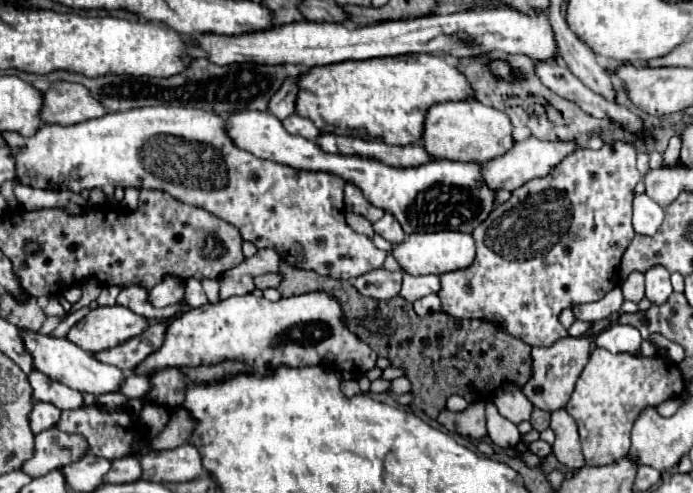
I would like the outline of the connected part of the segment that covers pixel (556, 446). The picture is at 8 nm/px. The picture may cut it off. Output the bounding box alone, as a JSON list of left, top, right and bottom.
[551,409,585,469]

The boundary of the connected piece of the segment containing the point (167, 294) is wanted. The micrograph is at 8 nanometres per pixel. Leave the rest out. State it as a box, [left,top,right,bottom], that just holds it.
[149,275,183,307]

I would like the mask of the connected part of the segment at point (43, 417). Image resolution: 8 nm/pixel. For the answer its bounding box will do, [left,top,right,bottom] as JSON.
[29,403,61,433]

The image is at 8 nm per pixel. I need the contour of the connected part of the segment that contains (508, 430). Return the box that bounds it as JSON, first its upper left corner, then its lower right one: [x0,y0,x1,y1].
[485,403,539,449]

